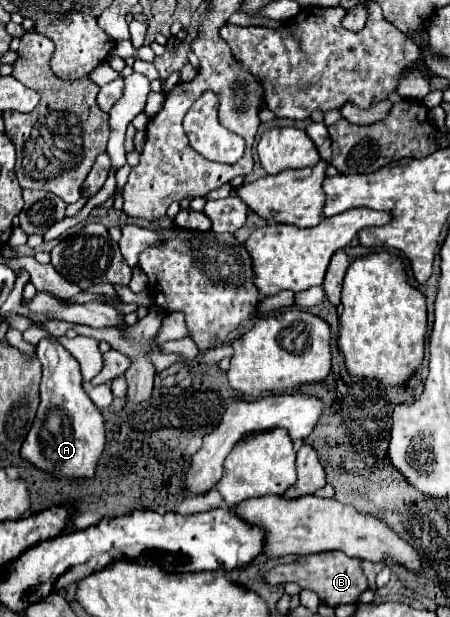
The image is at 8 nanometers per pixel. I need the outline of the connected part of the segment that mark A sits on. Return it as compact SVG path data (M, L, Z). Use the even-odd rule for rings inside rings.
M43 338L37 344L37 358L43 366L41 402L35 422L21 446L21 458L55 478L93 478L105 450L105 428L99 408L83 390L79 362L53 338Z

